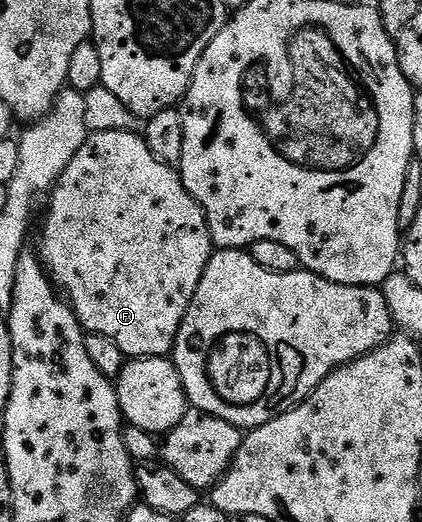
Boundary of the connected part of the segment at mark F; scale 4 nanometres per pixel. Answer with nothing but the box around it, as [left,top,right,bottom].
[39,131,215,359]

